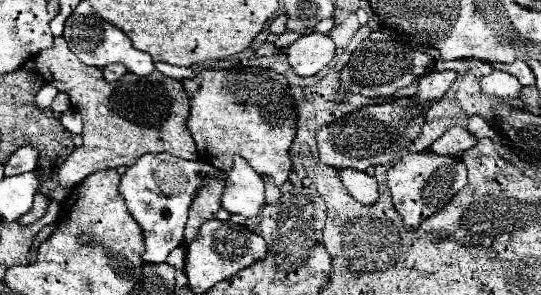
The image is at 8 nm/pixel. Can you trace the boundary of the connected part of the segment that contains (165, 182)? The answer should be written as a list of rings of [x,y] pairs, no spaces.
[[[169,153],[143,155],[121,177],[119,191],[125,197],[129,213],[141,225],[145,235],[145,253],[143,253],[145,263],[163,263],[167,255],[181,245],[187,221],[187,209],[191,205],[193,193],[197,193],[197,189],[203,183],[203,179],[199,177],[201,171],[207,171],[217,179],[225,179],[223,171],[209,167],[205,161],[183,161],[181,157]]]

